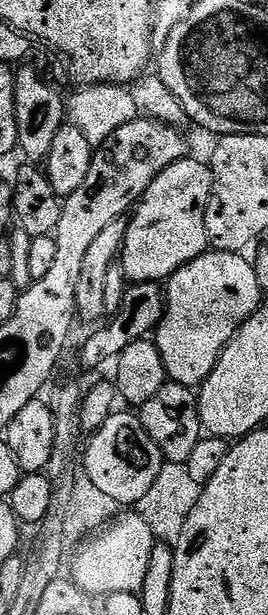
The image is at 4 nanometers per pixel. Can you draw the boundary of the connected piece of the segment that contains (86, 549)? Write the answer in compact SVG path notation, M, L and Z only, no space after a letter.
M124 510L83 537L70 560L70 578L85 593L103 598L110 593L138 594L146 580L150 556L158 540L144 518L134 510Z

